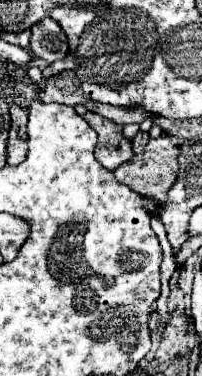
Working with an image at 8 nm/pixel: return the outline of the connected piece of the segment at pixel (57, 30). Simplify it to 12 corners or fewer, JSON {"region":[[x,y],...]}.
{"region":[[52,19],[32,27],[30,49],[52,63],[66,57],[68,39]]}

